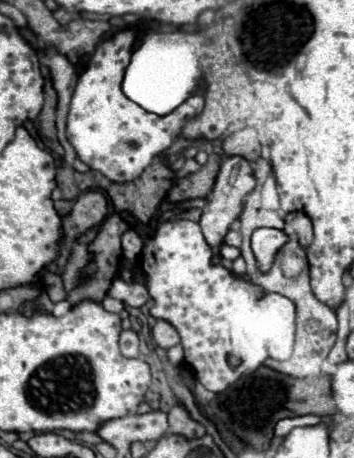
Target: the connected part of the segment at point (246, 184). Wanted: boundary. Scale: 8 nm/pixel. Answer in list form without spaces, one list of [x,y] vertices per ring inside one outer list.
[[[232,156],[232,158],[224,158],[214,190],[210,194],[210,202],[206,206],[206,210],[200,216],[200,226],[202,226],[202,234],[206,238],[206,242],[210,244],[212,252],[214,252],[214,264],[220,264],[222,256],[220,256],[220,244],[226,236],[226,232],[230,230],[230,224],[240,216],[242,212],[242,198],[246,194],[250,194],[256,186],[256,178],[252,176],[252,166],[248,160],[240,158],[240,156]]]

